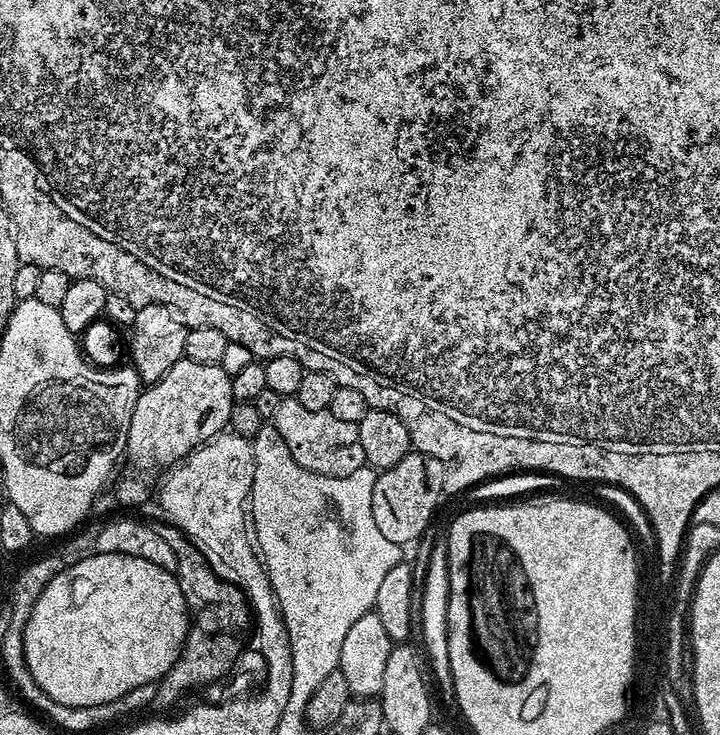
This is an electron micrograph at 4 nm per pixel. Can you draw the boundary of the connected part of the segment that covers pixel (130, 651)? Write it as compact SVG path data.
M93 552L81 555L79 558L73 559L69 564L72 564L69 568L68 565L61 567L60 571L52 575L46 590L42 590L38 602L34 602L34 610L24 627L22 664L23 667L30 670L32 680L38 682L38 686L54 702L58 702L62 706L74 707L98 706L100 703L112 702L130 693L130 690L137 689L138 686L159 682L174 666L180 653L184 650L184 643L188 637L190 613L186 598L182 594L182 586L177 573L156 566L154 563L145 560L145 558L134 557L128 553L98 554Z

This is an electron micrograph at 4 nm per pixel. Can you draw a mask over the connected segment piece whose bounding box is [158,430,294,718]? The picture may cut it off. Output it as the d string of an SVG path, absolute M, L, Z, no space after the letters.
M230 430L222 431L184 457L163 480L158 501L167 523L180 529L192 541L206 562L210 562L214 574L244 591L254 617L254 636L260 639L258 649L265 658L265 666L272 664L276 716L282 718L280 708L286 710L286 702L290 702L290 686L294 686L294 662L288 631L250 527L250 497L254 482L252 441Z

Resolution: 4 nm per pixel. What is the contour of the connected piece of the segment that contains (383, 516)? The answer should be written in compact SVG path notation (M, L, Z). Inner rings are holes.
M415 450L406 454L396 465L383 469L374 482L372 495L372 517L374 526L382 530L385 538L401 546L411 545L419 541L420 536L428 528L436 507L440 504L440 496L445 495L444 467L438 458L425 452Z

